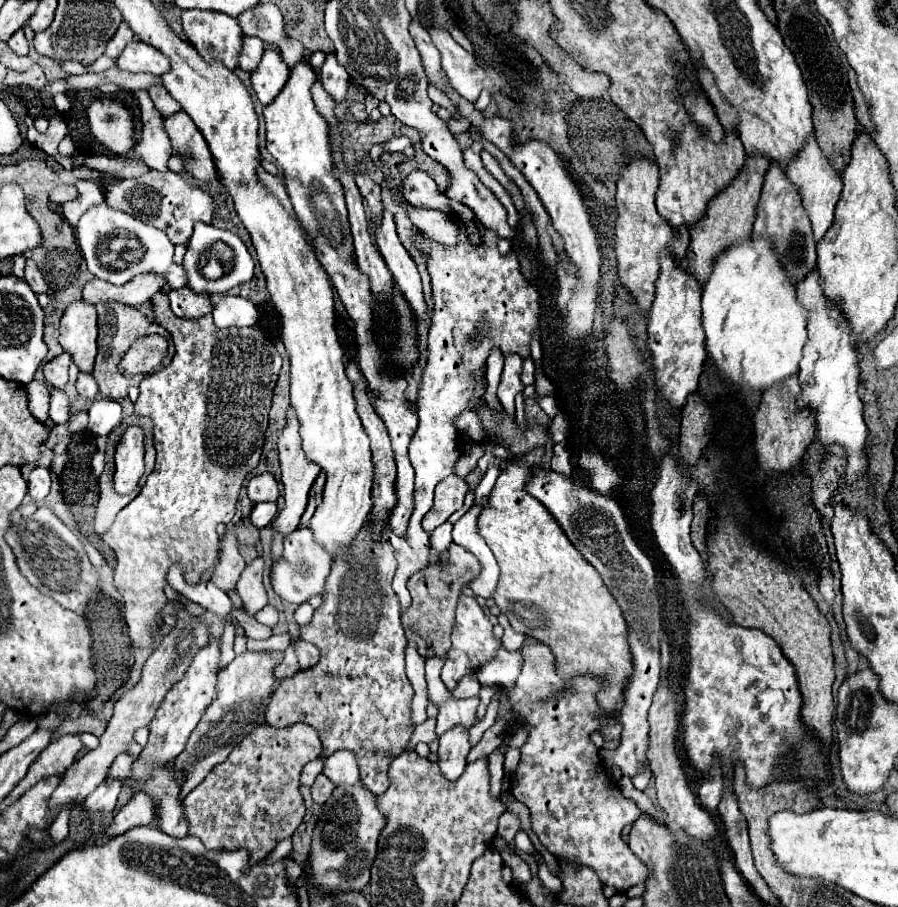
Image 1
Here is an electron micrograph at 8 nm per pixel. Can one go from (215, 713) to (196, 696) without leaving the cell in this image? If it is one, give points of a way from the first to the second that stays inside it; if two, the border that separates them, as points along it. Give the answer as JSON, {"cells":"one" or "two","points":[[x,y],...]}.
{"cells":"two","points":[[175,759],[184,751],[190,734],[202,719],[206,708],[213,702],[213,699],[216,699],[218,674],[221,672],[221,667]]}

